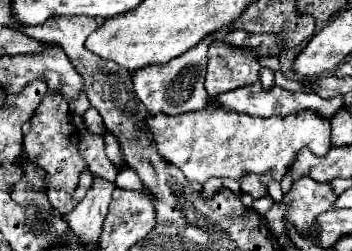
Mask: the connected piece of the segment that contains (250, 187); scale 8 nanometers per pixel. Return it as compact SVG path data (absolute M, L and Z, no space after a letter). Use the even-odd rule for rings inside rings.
M247 174L247 176L241 176L239 178L239 186L241 186L241 192L245 194L251 194L253 198L261 198L261 196L267 196L267 188L257 180L255 174Z

